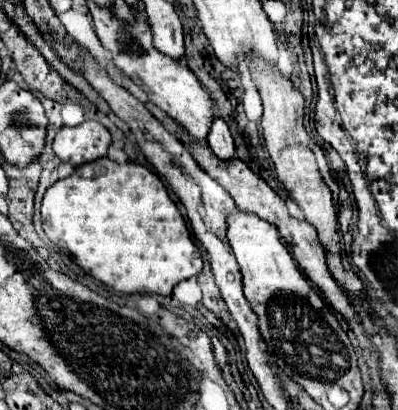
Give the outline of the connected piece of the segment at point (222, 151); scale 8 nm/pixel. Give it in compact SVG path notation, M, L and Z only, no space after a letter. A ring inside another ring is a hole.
M215 119L211 133L207 137L209 147L213 149L213 153L221 159L221 161L229 161L235 157L235 143L233 137L229 133L229 127L225 125L223 119Z

